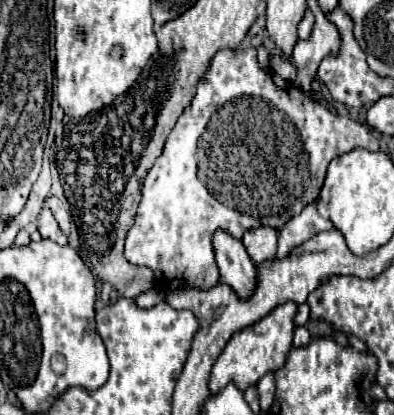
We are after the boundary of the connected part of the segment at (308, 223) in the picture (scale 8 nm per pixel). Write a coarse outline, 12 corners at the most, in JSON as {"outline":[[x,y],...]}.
{"outline":[[307,204],[279,230],[277,256],[311,236],[331,230],[317,204]]}

